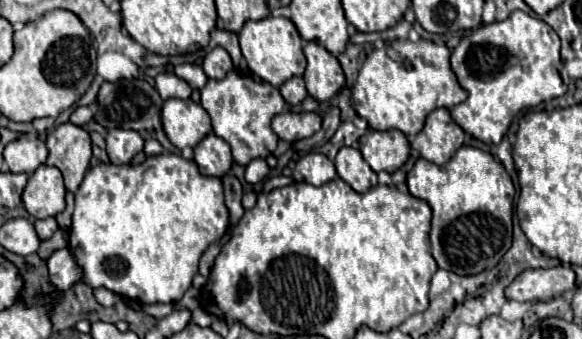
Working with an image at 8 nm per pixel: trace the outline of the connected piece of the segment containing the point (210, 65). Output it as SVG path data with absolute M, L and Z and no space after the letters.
M216 47L204 57L202 69L210 79L224 79L226 73L232 69L232 59L228 57L226 49Z

